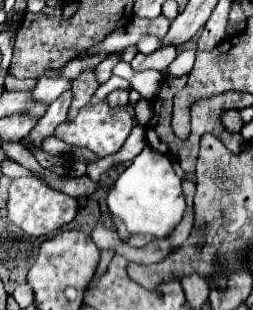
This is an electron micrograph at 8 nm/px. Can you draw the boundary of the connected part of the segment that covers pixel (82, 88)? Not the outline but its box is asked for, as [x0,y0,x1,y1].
[66,70,100,120]

